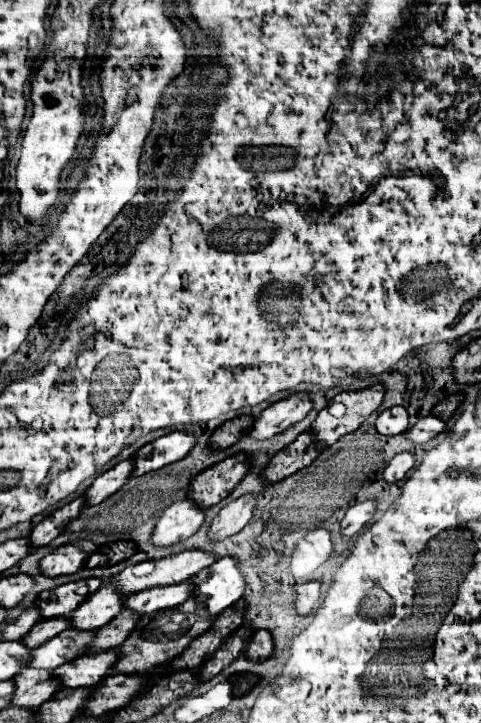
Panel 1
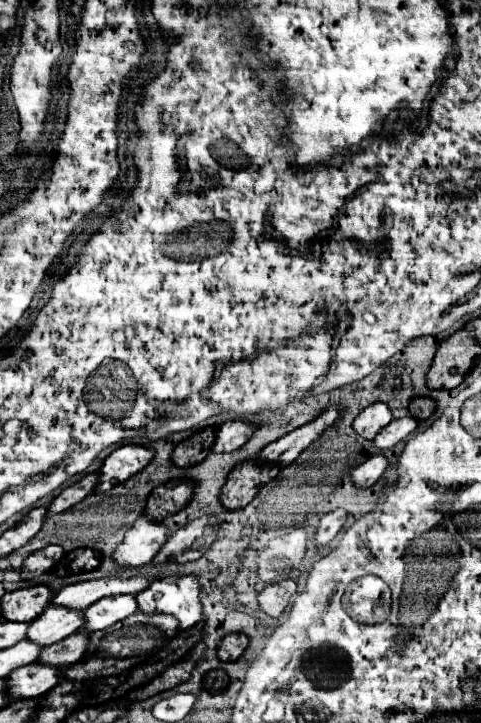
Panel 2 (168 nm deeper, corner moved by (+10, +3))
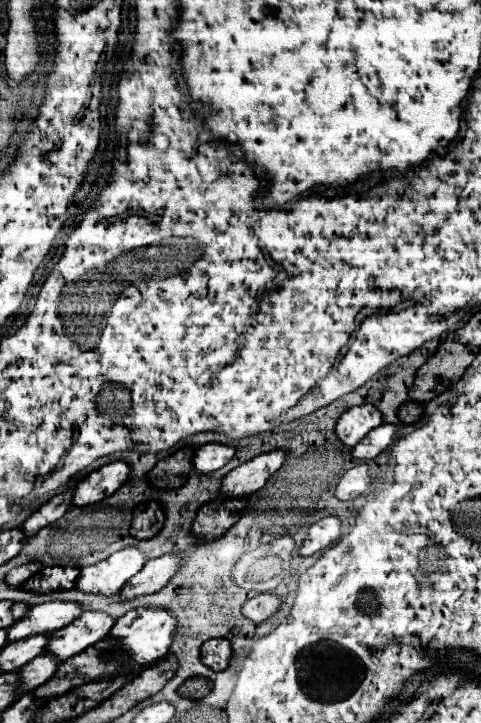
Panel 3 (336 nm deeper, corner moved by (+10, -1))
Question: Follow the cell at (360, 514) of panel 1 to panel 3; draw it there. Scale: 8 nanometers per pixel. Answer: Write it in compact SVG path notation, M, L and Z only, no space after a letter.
M337 516L321 518L319 522L315 522L309 528L307 540L303 542L303 548L299 552L301 552L301 556L311 556L311 554L331 546L339 536L341 536L341 520Z

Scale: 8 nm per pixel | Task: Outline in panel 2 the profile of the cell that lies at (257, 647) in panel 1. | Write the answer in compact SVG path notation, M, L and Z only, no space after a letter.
M227 634L217 646L217 658L223 662L233 662L245 652L247 644L249 640L245 634Z

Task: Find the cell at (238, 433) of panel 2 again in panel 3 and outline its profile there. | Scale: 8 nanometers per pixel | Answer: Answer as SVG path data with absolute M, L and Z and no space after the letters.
M209 442L199 446L199 450L195 452L193 464L195 464L195 472L215 472L219 468L223 468L231 456L235 454L233 446L227 444L219 444L219 442Z

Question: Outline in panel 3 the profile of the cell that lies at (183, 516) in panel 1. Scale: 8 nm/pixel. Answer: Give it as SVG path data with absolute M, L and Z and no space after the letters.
M127 546L107 560L87 566L81 570L75 588L85 592L111 594L121 590L121 586L133 578L145 564L145 554L137 546Z

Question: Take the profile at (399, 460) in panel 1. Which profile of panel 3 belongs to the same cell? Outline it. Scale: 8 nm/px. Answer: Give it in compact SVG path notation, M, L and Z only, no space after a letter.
M359 464L351 470L347 470L337 486L335 496L339 500L353 500L357 496L361 496L367 486L371 484L371 476L369 476L369 466L367 464Z

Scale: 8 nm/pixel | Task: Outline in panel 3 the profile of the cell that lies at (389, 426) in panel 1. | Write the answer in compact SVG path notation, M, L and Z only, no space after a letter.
M363 404L357 408L349 408L347 412L341 414L339 422L337 422L337 436L339 440L353 448L355 444L359 444L373 428L379 428L383 424L383 416L381 412L377 412L377 408L373 408L373 404Z

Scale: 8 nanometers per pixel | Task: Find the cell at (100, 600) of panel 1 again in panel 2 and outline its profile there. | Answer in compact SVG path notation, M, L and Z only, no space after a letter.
M47 606L37 620L29 624L27 640L33 640L41 644L41 648L55 644L71 634L75 634L83 626L83 614L77 610L67 610L67 608L55 608Z

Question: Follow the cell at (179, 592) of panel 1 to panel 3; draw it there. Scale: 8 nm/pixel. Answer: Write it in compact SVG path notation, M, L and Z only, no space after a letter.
M83 612L79 618L75 618L69 626L57 630L51 634L49 650L59 662L83 652L85 648L93 646L95 642L103 640L111 628L115 626L117 618L113 620L107 612Z

